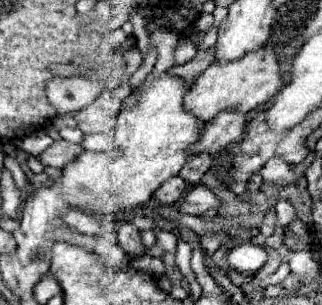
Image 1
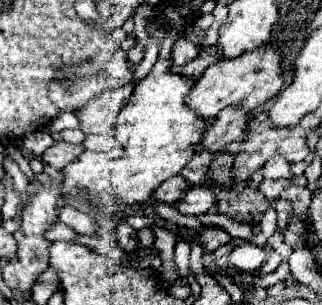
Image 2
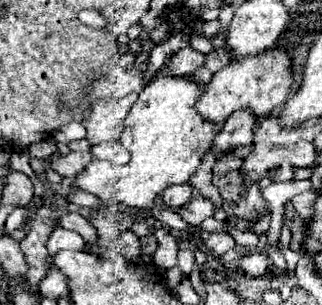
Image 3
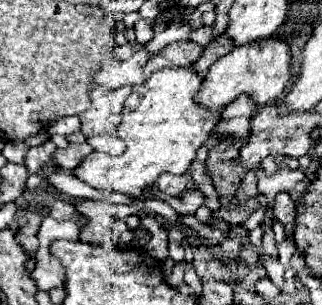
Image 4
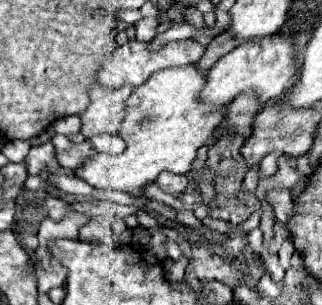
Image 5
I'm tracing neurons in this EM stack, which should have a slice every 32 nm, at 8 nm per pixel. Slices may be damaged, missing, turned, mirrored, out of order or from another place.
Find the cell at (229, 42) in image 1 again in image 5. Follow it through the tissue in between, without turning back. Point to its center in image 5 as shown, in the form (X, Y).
(261, 10)

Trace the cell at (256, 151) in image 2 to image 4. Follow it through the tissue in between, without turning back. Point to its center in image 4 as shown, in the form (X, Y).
(291, 134)

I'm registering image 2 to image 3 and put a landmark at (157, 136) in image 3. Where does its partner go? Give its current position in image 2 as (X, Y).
(152, 128)

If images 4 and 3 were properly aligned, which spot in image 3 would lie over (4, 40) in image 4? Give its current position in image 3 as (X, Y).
(9, 49)

